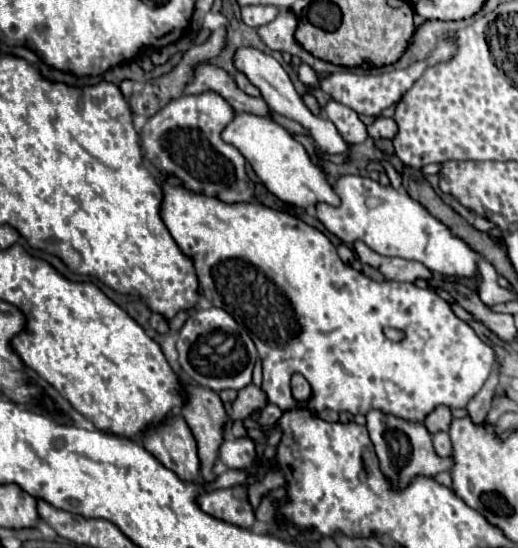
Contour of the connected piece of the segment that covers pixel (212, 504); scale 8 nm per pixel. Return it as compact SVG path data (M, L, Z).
M235 485L231 489L217 489L209 493L201 493L197 497L197 503L207 515L215 519L251 529L251 525L255 523L255 513L247 501L245 491L247 491L247 485Z

